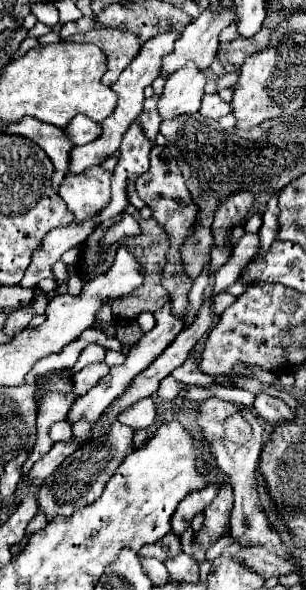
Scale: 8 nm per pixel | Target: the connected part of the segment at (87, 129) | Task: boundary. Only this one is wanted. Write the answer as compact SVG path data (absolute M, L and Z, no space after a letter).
M77 115L77 117L69 123L69 127L65 127L65 131L69 133L69 139L71 139L75 145L85 145L85 143L95 141L95 139L101 135L101 125L89 121L85 115Z

